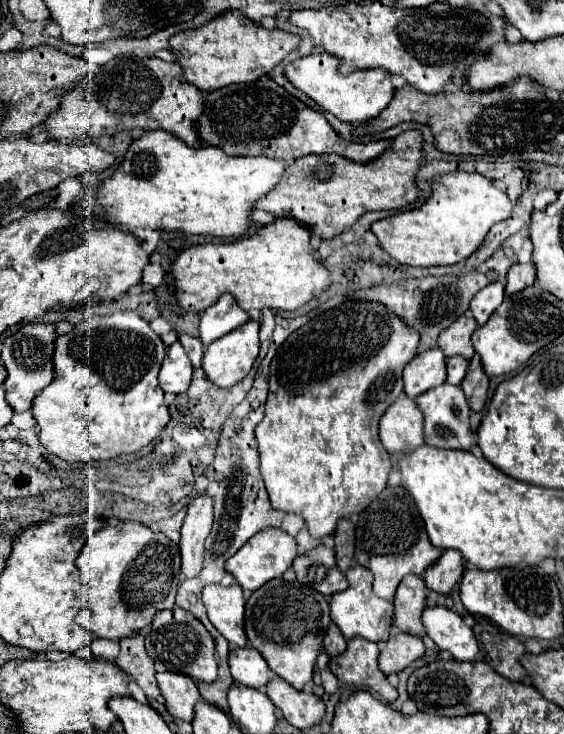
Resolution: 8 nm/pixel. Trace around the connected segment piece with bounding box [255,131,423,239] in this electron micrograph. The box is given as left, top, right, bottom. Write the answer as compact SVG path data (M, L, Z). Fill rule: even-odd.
M417 131L397 135L383 155L367 163L355 163L335 153L305 155L287 165L287 171L277 187L263 195L255 207L273 215L293 217L313 235L333 239L341 231L349 229L359 215L367 211L393 211L413 203L419 195L415 173L421 167L421 159L421 135Z

